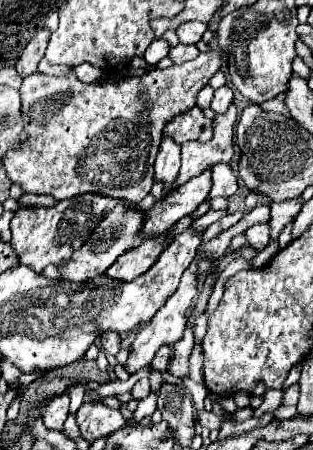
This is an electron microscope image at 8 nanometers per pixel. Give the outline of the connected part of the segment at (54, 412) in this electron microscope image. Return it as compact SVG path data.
M58 394L52 396L46 406L42 408L42 416L44 416L44 424L50 430L62 430L64 428L64 420L68 416L68 396L66 394Z

